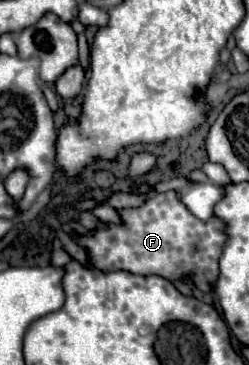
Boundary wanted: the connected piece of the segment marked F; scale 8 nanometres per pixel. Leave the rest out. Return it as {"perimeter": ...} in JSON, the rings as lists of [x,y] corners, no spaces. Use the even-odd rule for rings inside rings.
{"perimeter":[[[174,190],[166,194],[156,194],[144,206],[128,208],[128,210],[122,210],[120,214],[122,214],[124,224],[108,224],[106,230],[96,230],[96,236],[80,238],[80,244],[88,250],[90,262],[98,270],[102,272],[130,270],[132,274],[158,274],[166,280],[174,280],[174,278],[190,274],[202,292],[212,290],[212,282],[218,276],[220,248],[224,244],[224,224],[220,224],[220,220],[216,218],[210,218],[208,222],[198,220],[196,216],[188,212],[188,208],[184,208],[184,204],[180,204],[180,198]]]}

